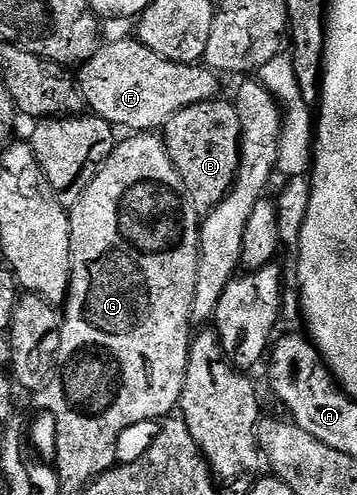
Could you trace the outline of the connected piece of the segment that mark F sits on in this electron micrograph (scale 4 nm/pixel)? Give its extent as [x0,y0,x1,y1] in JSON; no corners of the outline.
[79,40,222,132]

